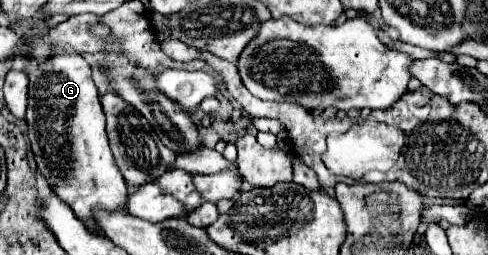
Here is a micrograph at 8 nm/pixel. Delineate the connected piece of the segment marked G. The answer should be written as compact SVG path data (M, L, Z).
M56 48L56 52L42 64L38 64L34 58L26 58L24 72L30 80L28 84L28 112L26 112L26 122L28 122L28 138L32 144L32 152L38 164L38 170L46 176L50 182L52 190L72 206L74 214L86 222L86 226L92 226L92 230L98 230L94 218L92 218L92 208L94 206L104 206L106 210L122 210L126 196L128 196L128 186L124 178L120 178L120 172L116 170L112 150L108 146L108 138L104 132L104 112L98 100L98 90L92 82L92 66L88 60L82 58L72 48Z

